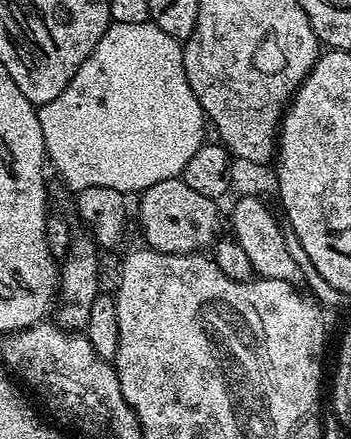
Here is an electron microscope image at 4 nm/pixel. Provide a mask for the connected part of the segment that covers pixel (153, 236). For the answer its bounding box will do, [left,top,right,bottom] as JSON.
[139,177,220,254]

